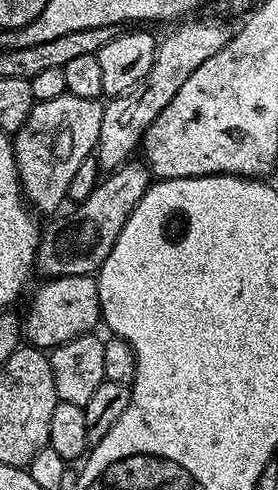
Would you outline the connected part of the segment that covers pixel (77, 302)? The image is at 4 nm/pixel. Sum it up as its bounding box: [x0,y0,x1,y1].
[22,274,101,348]

